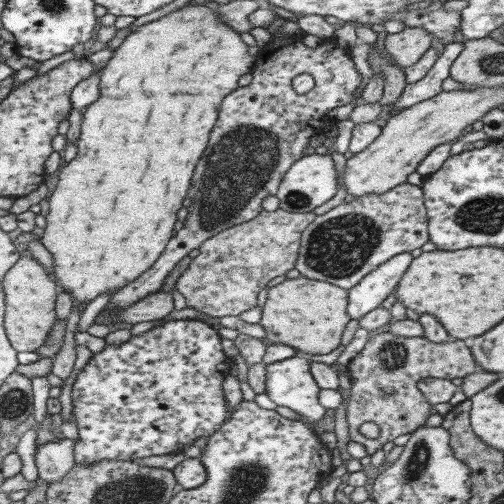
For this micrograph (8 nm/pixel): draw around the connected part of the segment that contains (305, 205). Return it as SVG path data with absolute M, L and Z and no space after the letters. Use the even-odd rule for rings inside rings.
M315 153L312 156L304 155L292 164L285 172L276 195L280 201L280 209L287 212L308 213L328 202L337 190L338 175L332 156L330 154L320 156Z

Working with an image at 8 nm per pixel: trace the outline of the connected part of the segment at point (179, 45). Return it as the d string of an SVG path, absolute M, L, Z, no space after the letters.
M204 4L184 5L184 7L172 11L157 20L148 21L138 27L135 31L126 36L113 52L108 64L101 71L99 98L83 110L83 122L80 129L80 139L77 146L76 158L59 168L55 174L55 181L48 194L50 212L46 216L46 227L44 227L40 239L42 244L50 251L53 258L53 267L48 270L53 280L58 284L58 289L66 291L74 304L79 303L83 309L88 302L94 300L96 296L110 291L120 290L124 285L136 280L138 276L146 272L158 260L162 251L166 248L168 241L172 238L172 232L176 226L178 211L187 205L187 194L192 182L198 160L202 158L210 132L216 126L216 106L221 106L224 98L239 88L238 81L242 76L252 72L255 63L255 56L250 55L248 44L242 41L240 33L216 11L214 8Z

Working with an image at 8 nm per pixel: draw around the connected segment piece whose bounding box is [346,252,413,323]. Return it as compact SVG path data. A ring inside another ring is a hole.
M410 252L392 256L388 262L368 272L356 286L348 290L346 312L351 322L358 323L360 318L378 308L393 293L412 259Z

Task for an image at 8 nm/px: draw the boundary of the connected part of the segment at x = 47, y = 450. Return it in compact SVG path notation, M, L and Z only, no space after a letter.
M68 438L40 443L35 453L39 478L47 481L48 484L60 481L75 465L75 447L76 443Z

